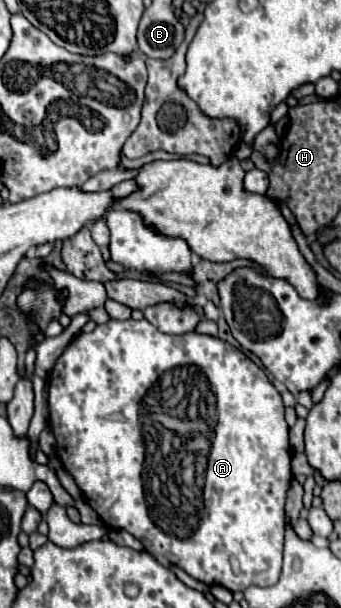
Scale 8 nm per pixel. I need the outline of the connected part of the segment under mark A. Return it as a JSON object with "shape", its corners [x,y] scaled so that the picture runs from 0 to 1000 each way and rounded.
{"shape":[[[320,525],[267,548],[232,548],[191,571],[138,633],[167,752],[314,867],[378,873],[472,929],[525,929],[607,962],[713,972],[730,962],[812,959],[830,919],[830,834],[859,788],[848,699],[818,643],[713,577],[572,544],[490,551],[431,525]]]}

